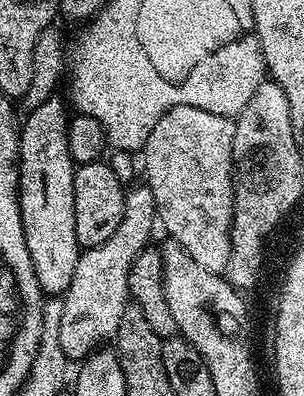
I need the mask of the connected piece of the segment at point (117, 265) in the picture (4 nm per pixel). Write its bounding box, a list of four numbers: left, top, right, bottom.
[60,183,156,363]

